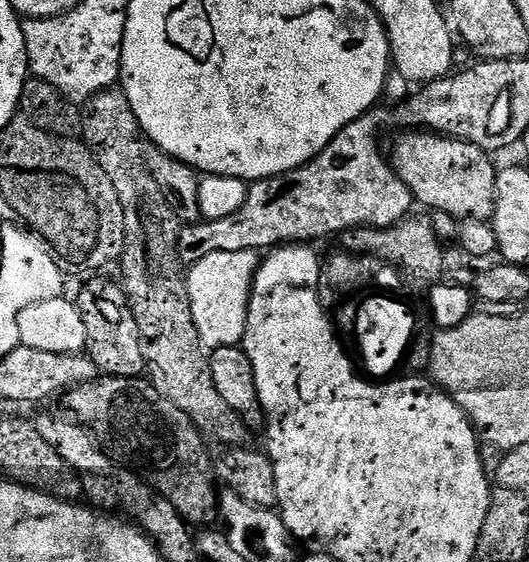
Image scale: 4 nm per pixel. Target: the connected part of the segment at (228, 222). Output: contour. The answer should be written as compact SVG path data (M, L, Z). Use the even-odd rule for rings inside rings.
M375 108L361 114L352 124L348 124L341 132L334 137L328 145L318 153L314 159L308 164L304 164L300 168L296 168L292 172L284 172L280 176L272 176L271 178L261 178L258 182L253 183L247 189L246 200L244 204L232 212L232 216L224 216L224 220L199 220L193 224L186 224L178 231L178 254L181 256L183 263L187 267L195 266L200 260L204 260L204 256L212 256L212 252L248 252L249 250L257 250L259 252L269 251L271 248L279 246L288 246L291 244L318 244L321 238L330 238L340 236L345 230L357 230L359 228L389 228L402 221L411 213L412 208L415 209L414 194L408 188L408 184L404 180L400 180L400 176L394 171L391 159L382 155L382 146L378 143L378 129L385 124L390 118L390 114L381 108Z

